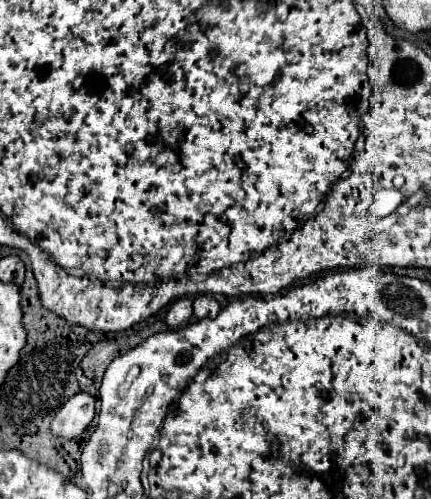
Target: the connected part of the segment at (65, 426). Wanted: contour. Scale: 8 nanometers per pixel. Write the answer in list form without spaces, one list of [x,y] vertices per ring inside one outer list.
[[[77,393],[51,421],[51,433],[61,439],[81,437],[95,417],[95,399],[87,393]]]

